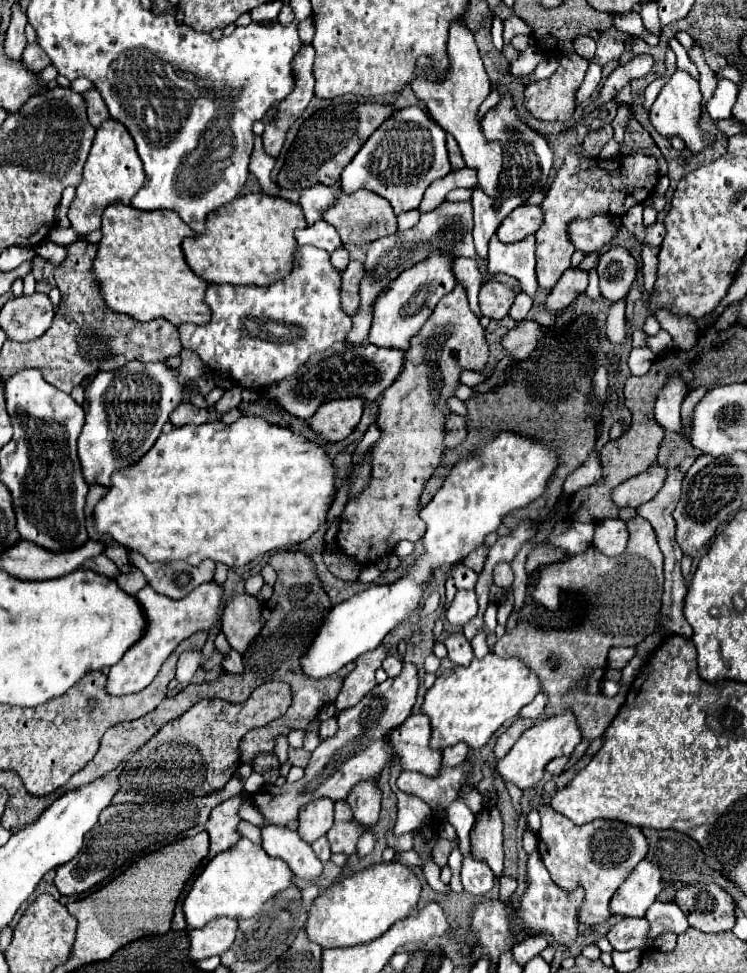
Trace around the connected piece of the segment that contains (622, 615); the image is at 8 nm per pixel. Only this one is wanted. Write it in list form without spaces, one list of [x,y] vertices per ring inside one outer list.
[[[641,516],[631,518],[627,522],[627,526],[629,526],[629,540],[627,540],[627,548],[621,556],[609,558],[603,552],[599,552],[595,546],[589,546],[589,550],[585,550],[585,554],[575,554],[573,558],[567,558],[563,562],[541,568],[539,580],[551,580],[551,588],[561,588],[563,592],[575,596],[585,606],[585,618],[575,628],[541,630],[529,622],[517,622],[517,626],[513,630],[507,630],[505,636],[501,640],[497,640],[495,646],[491,648],[493,654],[505,656],[505,658],[509,658],[513,654],[521,656],[521,660],[525,660],[527,666],[539,676],[543,690],[551,698],[543,716],[539,716],[537,720],[515,720],[511,724],[511,728],[507,728],[507,732],[501,734],[501,738],[497,740],[497,746],[495,746],[497,760],[501,760],[513,748],[513,744],[519,740],[523,730],[533,726],[533,722],[559,714],[561,710],[575,710],[583,738],[595,740],[605,732],[605,728],[611,724],[611,718],[615,716],[615,712],[621,708],[619,704],[597,704],[597,700],[601,696],[603,668],[607,666],[607,652],[615,646],[637,646],[649,634],[655,632],[657,616],[659,616],[659,608],[661,608],[661,594],[663,594],[663,554],[657,546],[657,536],[655,536],[653,526]]]

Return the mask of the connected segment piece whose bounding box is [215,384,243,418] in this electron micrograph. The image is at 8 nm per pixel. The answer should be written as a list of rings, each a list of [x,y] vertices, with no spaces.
[[[233,384],[233,386],[223,394],[223,398],[215,404],[215,414],[221,418],[227,410],[239,406],[239,404],[241,404],[241,392],[243,392],[243,386]]]

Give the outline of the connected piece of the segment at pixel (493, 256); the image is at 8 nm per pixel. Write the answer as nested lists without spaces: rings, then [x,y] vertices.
[[[497,234],[489,242],[487,274],[481,276],[481,284],[487,284],[491,276],[507,274],[519,280],[521,290],[529,294],[533,301],[538,284],[535,282],[535,238],[527,236],[517,244],[503,244]]]

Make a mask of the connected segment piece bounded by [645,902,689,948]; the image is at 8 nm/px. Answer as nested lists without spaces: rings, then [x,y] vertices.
[[[655,902],[647,914],[645,914],[647,922],[649,922],[649,938],[647,938],[647,948],[653,946],[653,940],[663,934],[663,932],[675,932],[675,934],[683,934],[689,928],[689,922],[685,918],[685,914],[679,910],[679,906],[675,902],[663,904],[663,902]]]

